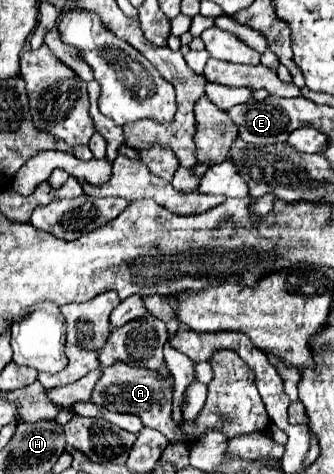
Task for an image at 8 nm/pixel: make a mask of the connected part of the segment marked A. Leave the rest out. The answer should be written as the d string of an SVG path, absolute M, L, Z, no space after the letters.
M116 362L114 366L102 368L102 376L96 382L96 390L92 390L90 402L96 406L104 406L112 412L120 414L136 414L144 420L144 426L162 432L172 442L188 442L188 436L182 428L172 420L172 380L162 378L146 368L128 366L124 362Z

